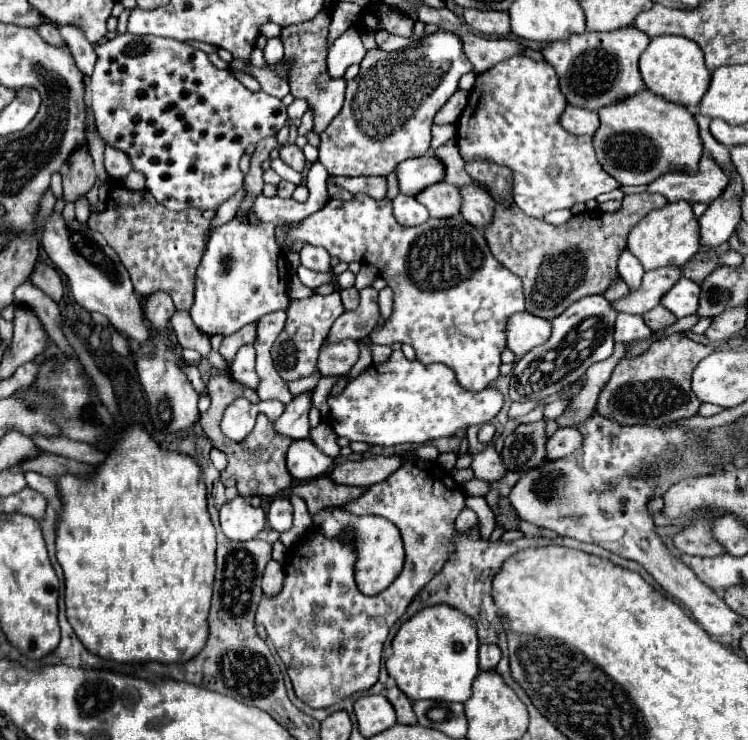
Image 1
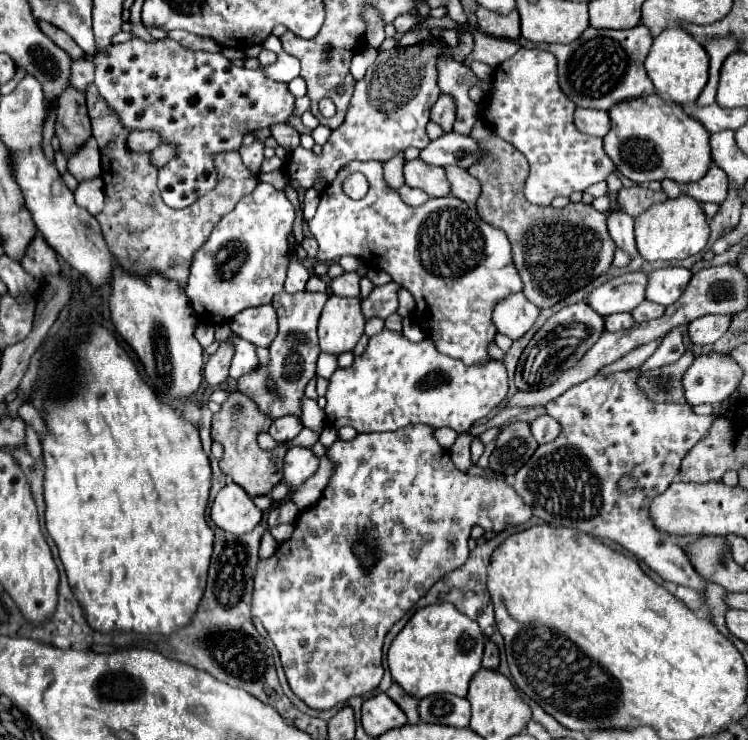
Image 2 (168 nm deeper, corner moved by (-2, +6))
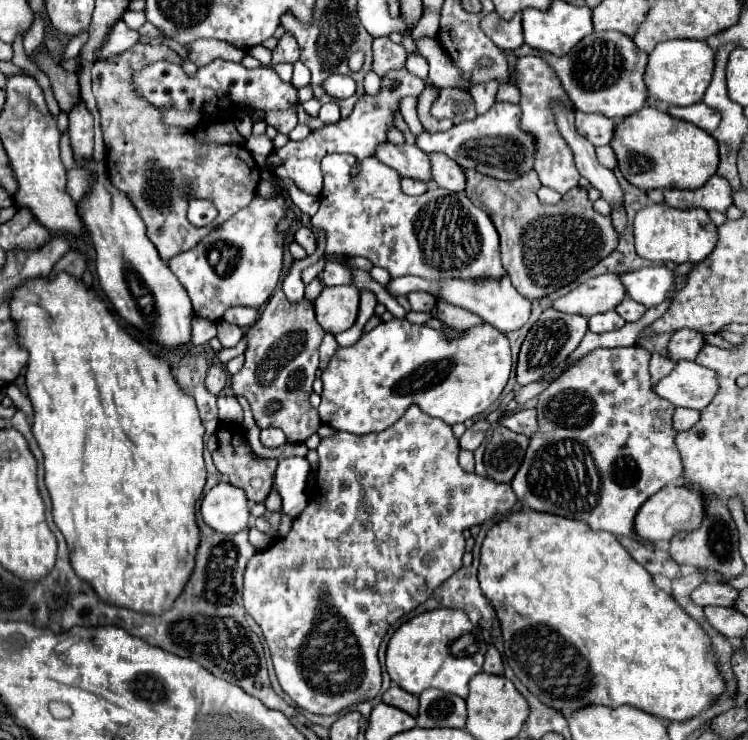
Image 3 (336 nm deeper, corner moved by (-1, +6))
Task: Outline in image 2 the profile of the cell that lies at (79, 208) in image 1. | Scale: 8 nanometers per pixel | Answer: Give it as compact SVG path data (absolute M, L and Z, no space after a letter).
M93 136L85 144L81 144L75 154L71 154L67 158L67 168L79 182L101 174L99 148L97 148L97 140Z

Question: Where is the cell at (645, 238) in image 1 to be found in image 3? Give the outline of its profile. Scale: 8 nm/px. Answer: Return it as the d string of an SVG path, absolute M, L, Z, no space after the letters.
M648 204L634 218L634 238L636 252L640 258L650 262L702 262L716 246L716 224L710 220L708 212L702 208L694 210L676 210L662 204Z

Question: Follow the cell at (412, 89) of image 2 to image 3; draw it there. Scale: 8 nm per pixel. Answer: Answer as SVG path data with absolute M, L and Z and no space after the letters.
M406 68L388 72L386 78L382 78L380 92L374 96L362 94L348 118L314 130L306 140L300 140L300 142L288 140L288 144L284 148L278 148L268 156L266 168L272 170L278 178L292 180L302 192L318 196L324 188L324 178L322 178L322 170L320 170L322 158L328 154L352 154L358 160L374 156L378 146L388 140L388 130L396 126L394 116L396 116L396 112L400 112L400 100L404 96L420 96L424 92L424 88L426 88L426 82L422 78L410 74Z

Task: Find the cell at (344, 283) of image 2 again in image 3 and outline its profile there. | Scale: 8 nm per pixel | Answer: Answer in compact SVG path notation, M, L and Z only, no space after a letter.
M328 260L324 272L320 274L324 286L340 286L340 284L352 284L352 274L350 270L336 260Z

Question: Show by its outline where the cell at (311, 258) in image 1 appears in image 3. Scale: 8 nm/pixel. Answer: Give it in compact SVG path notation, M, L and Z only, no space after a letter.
M306 226L298 228L298 232L294 234L294 240L308 252L308 256L312 256L316 252L316 234L310 228L306 228Z

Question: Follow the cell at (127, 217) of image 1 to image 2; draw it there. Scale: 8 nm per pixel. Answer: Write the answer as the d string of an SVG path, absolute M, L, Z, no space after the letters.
M93 84L87 86L85 94L93 136L97 138L101 150L101 178L105 184L105 208L95 218L101 224L111 254L129 272L145 274L149 270L157 270L165 278L173 278L181 286L185 286L191 258L209 238L215 220L221 220L235 208L235 204L243 196L255 190L255 186L259 184L257 176L243 164L239 152L215 154L213 160L217 164L217 176L221 176L221 184L217 184L213 192L193 202L193 206L173 210L165 206L159 196L157 168L151 164L151 152L131 152L127 148L131 130L125 130L125 126L121 126L117 114L109 110L107 102L97 94L97 88Z

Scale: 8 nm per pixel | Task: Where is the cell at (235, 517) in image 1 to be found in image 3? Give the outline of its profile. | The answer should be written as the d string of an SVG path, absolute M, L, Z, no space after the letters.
M230 482L216 484L200 504L200 514L208 526L222 534L236 534L250 526L248 498L242 488Z

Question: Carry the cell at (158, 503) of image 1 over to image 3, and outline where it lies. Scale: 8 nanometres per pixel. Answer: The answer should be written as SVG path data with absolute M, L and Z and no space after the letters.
M58 274L52 282L46 278L42 280L28 280L22 288L18 288L10 302L12 318L18 326L20 342L28 350L28 366L26 366L26 388L28 396L34 406L34 424L32 434L38 442L38 448L44 454L44 484L52 500L52 518L58 530L64 534L68 552L70 552L70 564L78 578L88 582L92 590L98 594L98 598L106 604L128 608L140 614L160 616L162 612L170 610L176 598L182 594L182 590L188 584L188 578L192 576L194 564L196 564L196 550L200 544L200 530L196 524L196 500L204 492L206 484L206 468L204 468L204 426L198 416L198 408L192 396L184 394L176 380L170 374L170 368L166 362L152 356L138 340L134 340L108 312L106 304L92 292L86 290L86 286L78 280L74 280L68 274Z

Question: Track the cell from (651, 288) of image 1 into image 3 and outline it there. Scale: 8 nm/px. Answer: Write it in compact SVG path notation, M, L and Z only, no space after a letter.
M602 274L586 280L570 294L558 298L554 308L566 314L594 316L608 310L616 310L616 306L626 298L626 288L618 274Z

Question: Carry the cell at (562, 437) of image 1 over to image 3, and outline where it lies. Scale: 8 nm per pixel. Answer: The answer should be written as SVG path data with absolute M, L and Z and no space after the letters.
M520 410L520 412L516 412L516 414L508 414L506 418L500 420L500 424L530 438L530 436L534 436L536 430L538 430L536 410Z

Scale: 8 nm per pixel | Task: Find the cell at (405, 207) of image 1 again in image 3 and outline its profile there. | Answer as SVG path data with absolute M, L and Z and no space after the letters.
M410 178L402 180L402 192L408 194L408 196L420 196L426 190L428 190L428 184L424 184L424 182L416 182L416 180L410 180Z

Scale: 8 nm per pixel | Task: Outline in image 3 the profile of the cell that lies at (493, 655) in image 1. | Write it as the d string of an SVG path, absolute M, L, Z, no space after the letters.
M494 646L488 648L482 670L488 672L488 674L502 674L502 658L500 658L500 652Z

